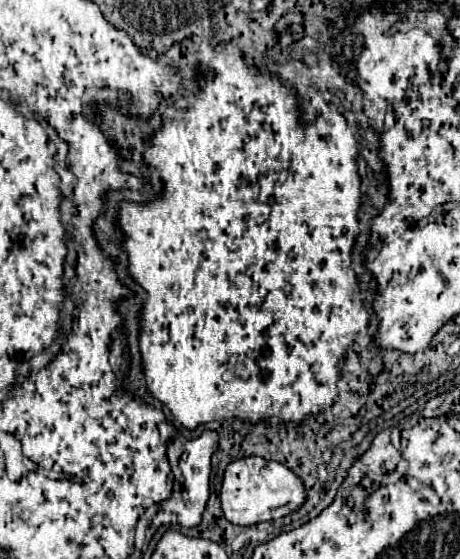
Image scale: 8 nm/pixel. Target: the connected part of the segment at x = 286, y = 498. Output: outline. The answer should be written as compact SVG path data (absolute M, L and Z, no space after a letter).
M251 456L229 464L229 468L225 470L219 498L221 498L221 508L225 512L225 518L229 522L239 526L251 526L259 522L277 520L295 512L305 504L307 494L301 478L293 474L287 466L273 460Z

